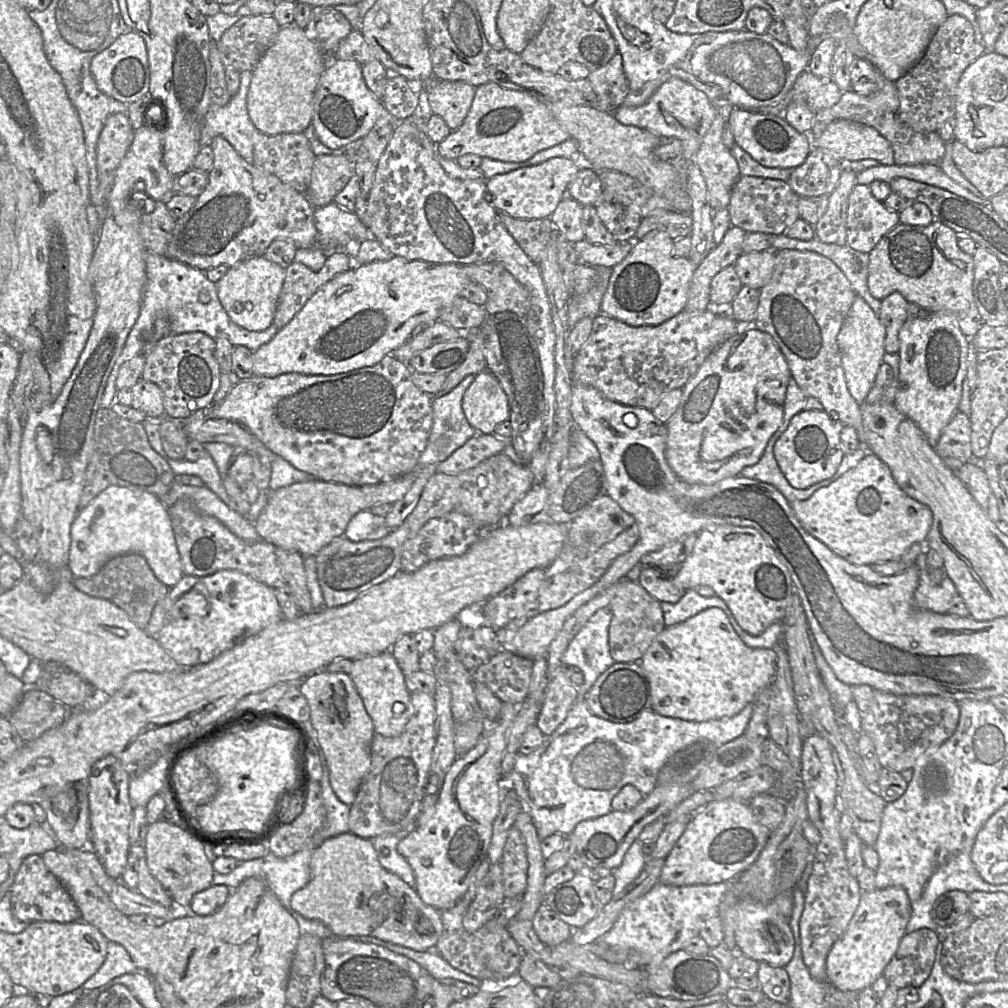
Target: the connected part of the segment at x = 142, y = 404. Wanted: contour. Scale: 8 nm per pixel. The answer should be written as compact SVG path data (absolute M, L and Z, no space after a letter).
M144 379L131 388L131 407L142 411L147 419L159 420L165 415L163 406L163 393L158 385Z

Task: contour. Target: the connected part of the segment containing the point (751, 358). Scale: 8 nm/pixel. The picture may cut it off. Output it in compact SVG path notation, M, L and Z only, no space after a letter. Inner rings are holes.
M753 325L751 328L741 328L738 333L720 345L707 357L692 378L682 388L681 401L670 420L666 423L665 458L672 471L678 478L689 484L712 485L726 478L741 476L740 472L743 468L752 466L760 460L770 437L781 425L786 389L791 377L786 359L770 334L760 331Z

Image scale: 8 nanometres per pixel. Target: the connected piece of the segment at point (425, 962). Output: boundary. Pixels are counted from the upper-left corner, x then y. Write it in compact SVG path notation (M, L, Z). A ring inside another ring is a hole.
M373 936L358 937L357 939L362 942L373 943L386 947L394 953L400 954L415 961L422 968L426 969L438 981L457 980L463 983L481 986L481 981L460 970L455 969L449 963L443 960L442 957L435 951L419 952L390 942L382 941Z

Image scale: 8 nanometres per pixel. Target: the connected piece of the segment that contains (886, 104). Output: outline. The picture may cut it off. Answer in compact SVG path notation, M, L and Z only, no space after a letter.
M884 78L884 84L877 92L865 96L853 92L851 90L843 91L839 101L832 107L821 109L815 112L812 128L810 131L813 134L813 139L819 138L825 131L827 126L835 120L849 120L863 125L875 128L891 145L894 153L894 164L896 165L924 165L937 164L941 161L945 154L945 142L939 136L938 132L918 133L907 124L903 123L899 118L900 100L895 82Z

